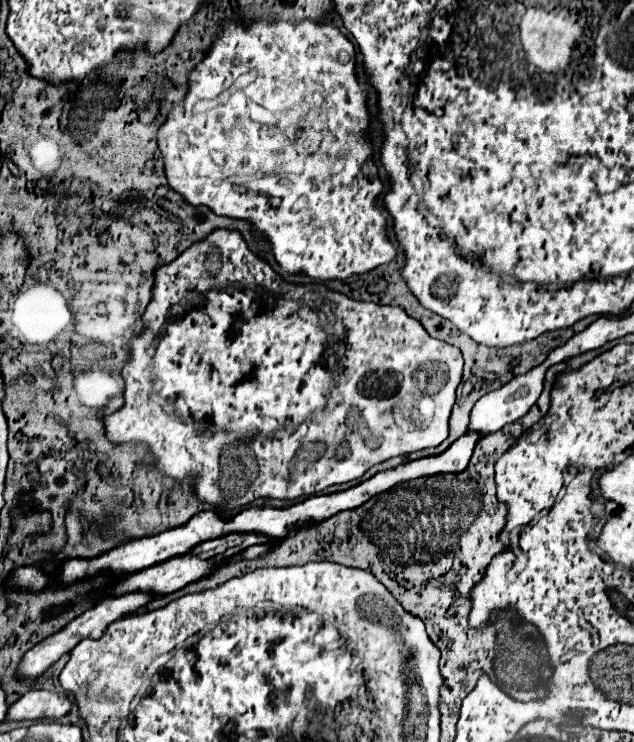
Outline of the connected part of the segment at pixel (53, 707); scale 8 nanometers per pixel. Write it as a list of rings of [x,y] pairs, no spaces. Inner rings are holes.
[[[31,690],[9,706],[5,720],[57,720],[71,710],[71,702],[63,694],[53,694],[47,690]]]

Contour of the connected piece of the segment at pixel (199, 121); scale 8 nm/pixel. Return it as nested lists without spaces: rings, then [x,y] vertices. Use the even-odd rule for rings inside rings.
[[[229,20],[223,24],[219,38],[211,46],[207,58],[191,72],[189,76],[189,94],[183,100],[183,104],[177,104],[171,112],[167,122],[159,130],[159,146],[161,154],[165,158],[165,172],[171,188],[177,188],[177,192],[183,194],[183,198],[193,206],[207,206],[215,210],[221,216],[231,218],[245,218],[253,224],[255,236],[267,236],[271,242],[271,250],[275,254],[275,260],[281,264],[283,272],[305,272],[317,282],[341,278],[347,280],[353,274],[363,274],[367,270],[373,270],[379,264],[389,262],[395,256],[395,246],[387,240],[385,234],[385,216],[377,210],[373,210],[375,198],[381,194],[383,184],[377,176],[377,168],[371,158],[371,148],[363,140],[363,130],[367,128],[369,116],[365,108],[365,96],[355,80],[355,50],[353,44],[333,26],[325,24],[313,24],[309,20],[303,20],[299,24],[291,22],[257,22],[253,26],[241,26],[235,20]],[[339,52],[349,52],[351,60],[347,64],[339,62]],[[339,152],[347,152],[345,166],[341,172],[331,174],[331,166],[337,162]]]

